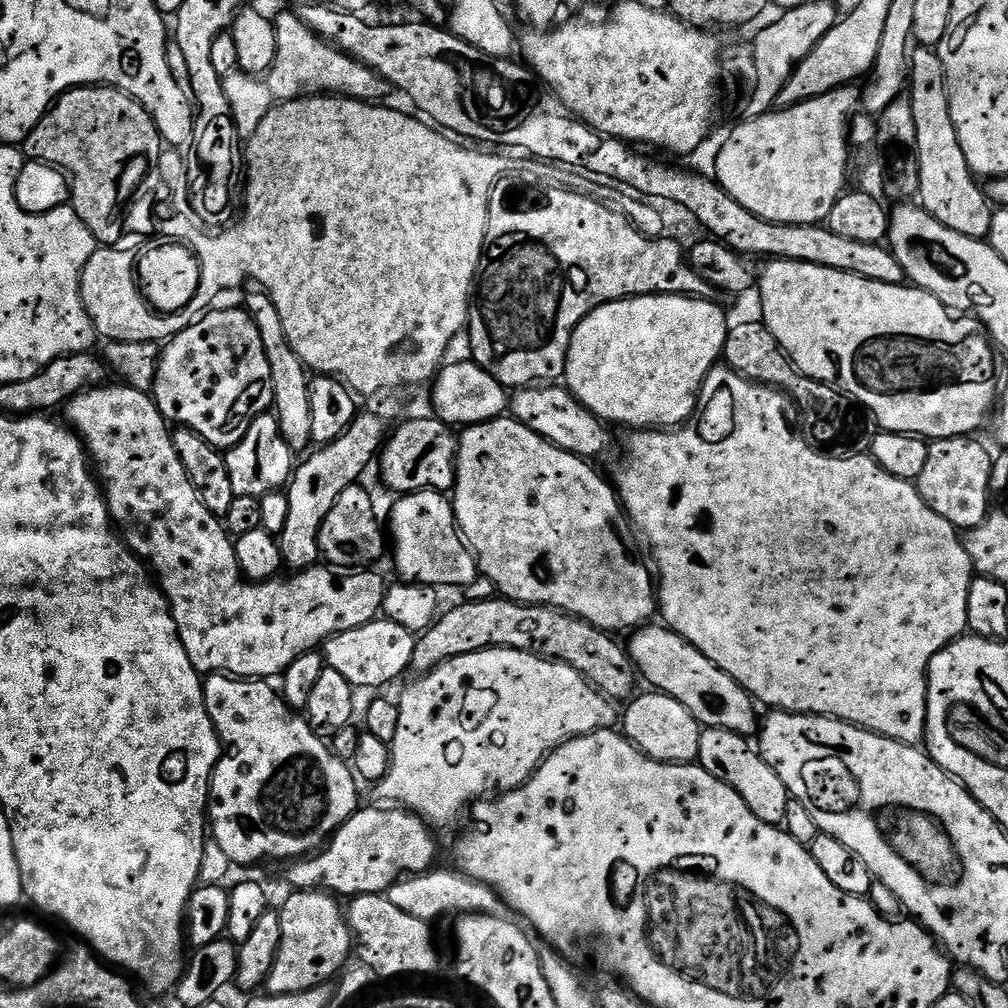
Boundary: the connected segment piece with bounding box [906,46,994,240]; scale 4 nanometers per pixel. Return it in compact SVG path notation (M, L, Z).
M920 46L911 53L906 95L914 118L920 179L919 203L934 218L938 218L942 226L958 230L958 234L966 234L975 240L985 239L992 228L994 208L985 189L976 185L977 177L966 162L966 154L962 154L958 130L954 130L954 118L950 118L946 74L936 48Z

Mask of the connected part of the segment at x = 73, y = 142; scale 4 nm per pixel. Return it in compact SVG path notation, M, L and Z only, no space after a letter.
M85 86L64 93L41 118L39 131L64 135L65 164L62 168L70 177L70 207L86 222L86 230L90 230L97 245L119 245L119 240L126 236L124 221L120 219L122 210L118 208L120 179L131 160L160 155L162 141L154 118L121 88Z

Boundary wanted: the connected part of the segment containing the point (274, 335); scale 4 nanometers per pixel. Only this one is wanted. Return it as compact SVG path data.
M252 290L242 301L244 311L254 318L254 326L258 326L258 334L262 334L262 346L266 346L266 362L270 362L272 375L272 402L274 415L280 424L282 438L291 446L293 453L300 454L304 447L312 444L310 434L310 372L304 363L294 354L290 342L286 338L286 329L282 326L282 318L278 315L278 306L263 290Z

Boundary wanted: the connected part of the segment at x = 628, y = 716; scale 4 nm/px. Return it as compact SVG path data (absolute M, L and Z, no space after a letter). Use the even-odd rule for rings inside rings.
M648 690L645 696L639 696L629 699L626 704L628 709L625 712L623 709L622 712L622 732L629 742L641 748L650 758L667 764L691 764L699 761L702 726L694 714L690 714L682 702L665 696L662 692Z

